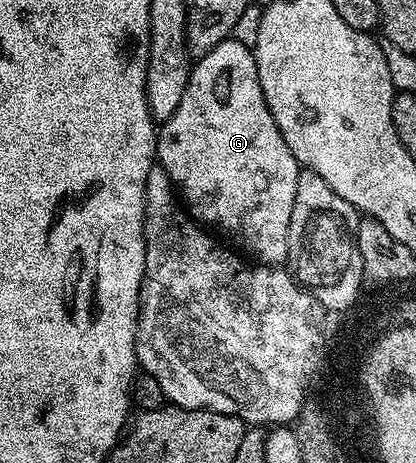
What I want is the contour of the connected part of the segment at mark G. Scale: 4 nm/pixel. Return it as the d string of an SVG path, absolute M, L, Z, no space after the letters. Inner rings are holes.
M228 39L217 43L217 47L213 47L213 51L209 51L192 64L187 86L181 95L181 103L177 103L177 111L173 111L173 115L169 115L169 119L158 126L155 139L155 156L158 168L167 172L172 185L175 186L178 196L181 198L182 204L200 225L210 227L212 230L220 229L224 233L224 235L222 234L224 238L232 237L236 241L236 243L234 242L236 246L243 245L244 250L242 249L242 252L250 255L256 262L279 267L287 259L289 215L293 215L293 195L297 195L297 179L299 178L301 166L298 159L293 155L293 151L289 151L289 143L285 143L285 139L265 103L265 95L261 91L261 83L257 75L254 52L248 46L246 49L241 42L235 40Z

